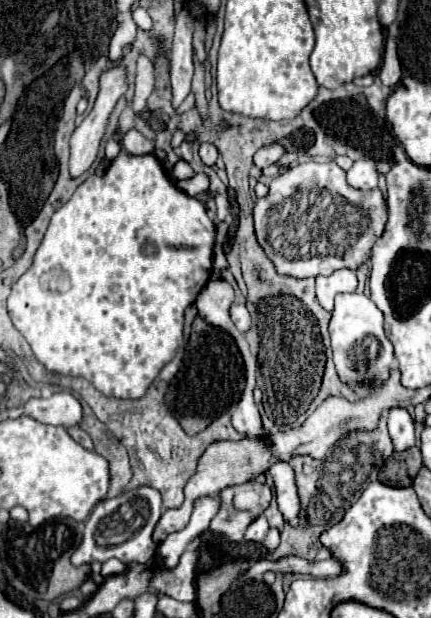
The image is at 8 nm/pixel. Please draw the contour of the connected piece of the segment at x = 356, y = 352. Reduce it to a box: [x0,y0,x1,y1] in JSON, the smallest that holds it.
[329,294,395,390]

